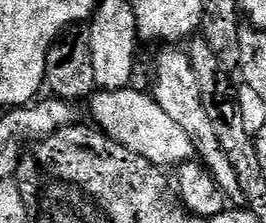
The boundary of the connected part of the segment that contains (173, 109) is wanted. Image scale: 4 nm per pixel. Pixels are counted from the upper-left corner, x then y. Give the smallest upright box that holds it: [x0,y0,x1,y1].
[152,50,245,206]

